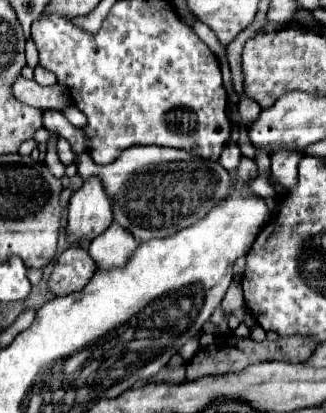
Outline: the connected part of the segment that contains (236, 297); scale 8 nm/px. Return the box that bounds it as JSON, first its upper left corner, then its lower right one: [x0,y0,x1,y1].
[221,282,245,312]

